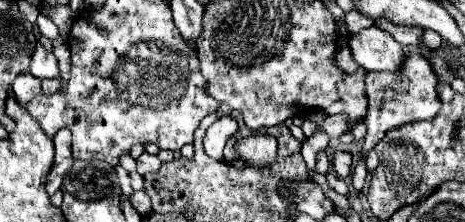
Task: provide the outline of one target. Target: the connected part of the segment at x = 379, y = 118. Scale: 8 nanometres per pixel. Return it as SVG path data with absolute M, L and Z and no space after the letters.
M414 50L404 54L402 68L394 74L392 72L368 72L366 74L366 94L370 98L370 110L364 120L364 124L368 126L368 134L362 146L364 154L370 152L390 128L398 128L414 120L426 120L430 116L436 116L438 114L438 96L434 96L436 84L438 80L436 80L432 66L422 54Z

